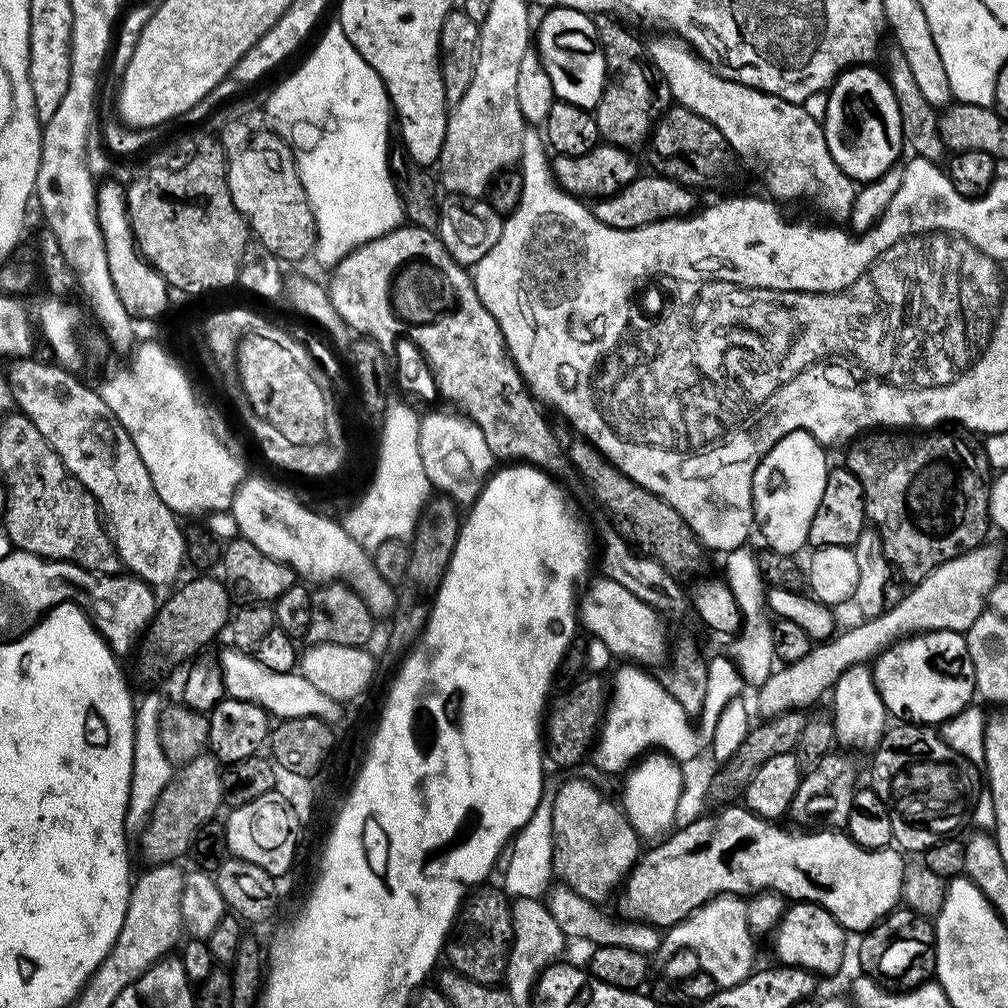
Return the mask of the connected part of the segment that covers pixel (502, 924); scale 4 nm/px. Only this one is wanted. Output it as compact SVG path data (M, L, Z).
M481 887L465 899L446 945L446 960L460 975L479 984L499 985L504 979L508 951L512 947L512 904L499 887Z

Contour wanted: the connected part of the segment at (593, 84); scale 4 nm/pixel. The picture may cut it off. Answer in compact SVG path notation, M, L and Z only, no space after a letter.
M549 8L541 16L544 17L540 20L540 29L535 29L534 44L539 51L540 61L550 74L556 99L565 100L579 108L595 109L604 93L608 72L595 19L587 12L569 8Z

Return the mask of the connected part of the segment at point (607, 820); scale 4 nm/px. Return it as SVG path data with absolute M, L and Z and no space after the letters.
M568 780L550 800L553 816L553 873L561 876L563 883L593 902L603 902L623 885L627 875L642 855L642 838L632 828L627 816L616 808L588 780Z

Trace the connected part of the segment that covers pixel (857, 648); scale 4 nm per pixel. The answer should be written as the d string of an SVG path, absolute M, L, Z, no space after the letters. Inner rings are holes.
M982 543L974 550L963 552L958 558L935 567L890 610L885 609L874 617L863 619L862 623L813 645L804 658L775 669L755 691L759 715L767 718L786 711L807 709L806 706L833 687L842 672L856 664L867 663L907 634L938 629L968 631L986 610L987 596L1002 576L999 569L1004 554L998 545L992 543Z

